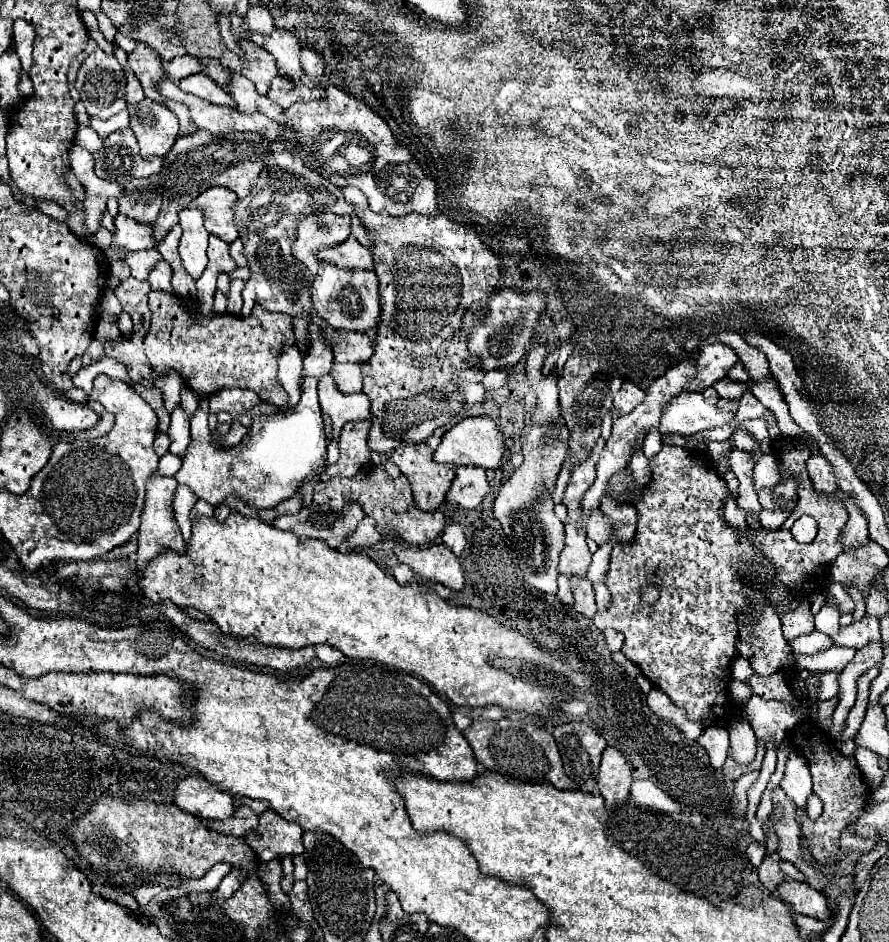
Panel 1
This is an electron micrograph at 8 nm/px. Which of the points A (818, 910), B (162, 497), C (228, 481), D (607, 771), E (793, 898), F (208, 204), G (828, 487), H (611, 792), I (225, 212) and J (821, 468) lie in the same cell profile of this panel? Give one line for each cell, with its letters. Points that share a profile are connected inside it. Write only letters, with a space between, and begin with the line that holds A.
A E
B
C
D H
F I
G J

